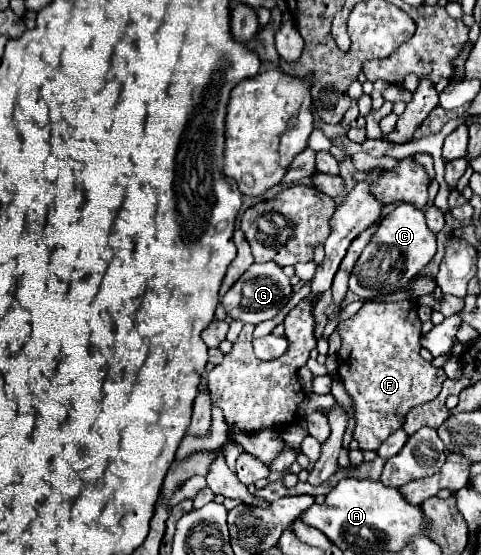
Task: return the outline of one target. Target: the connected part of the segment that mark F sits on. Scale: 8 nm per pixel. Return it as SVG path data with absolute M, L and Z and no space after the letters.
M366 301L364 307L350 319L338 323L338 333L342 339L342 347L338 351L338 377L342 379L346 393L354 401L354 417L356 429L354 439L360 443L360 449L378 449L382 441L402 427L402 421L410 407L432 401L446 379L444 369L434 367L430 361L420 357L420 338L422 322L418 317L417 306L414 303L376 303Z

